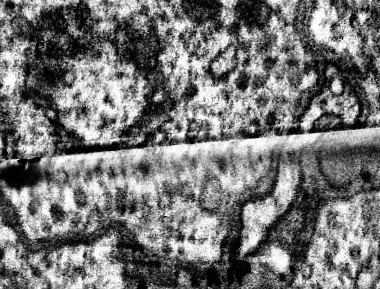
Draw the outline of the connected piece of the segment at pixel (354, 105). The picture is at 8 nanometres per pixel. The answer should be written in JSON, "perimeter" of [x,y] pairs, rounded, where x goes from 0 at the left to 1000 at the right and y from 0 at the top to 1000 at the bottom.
{"perimeter":[[[855,294],[850,315],[818,343],[808,384],[787,419],[787,446],[934,433],[945,391],[950,391],[950,356],[924,294],[908,294],[908,315],[897,329],[876,329]]]}

